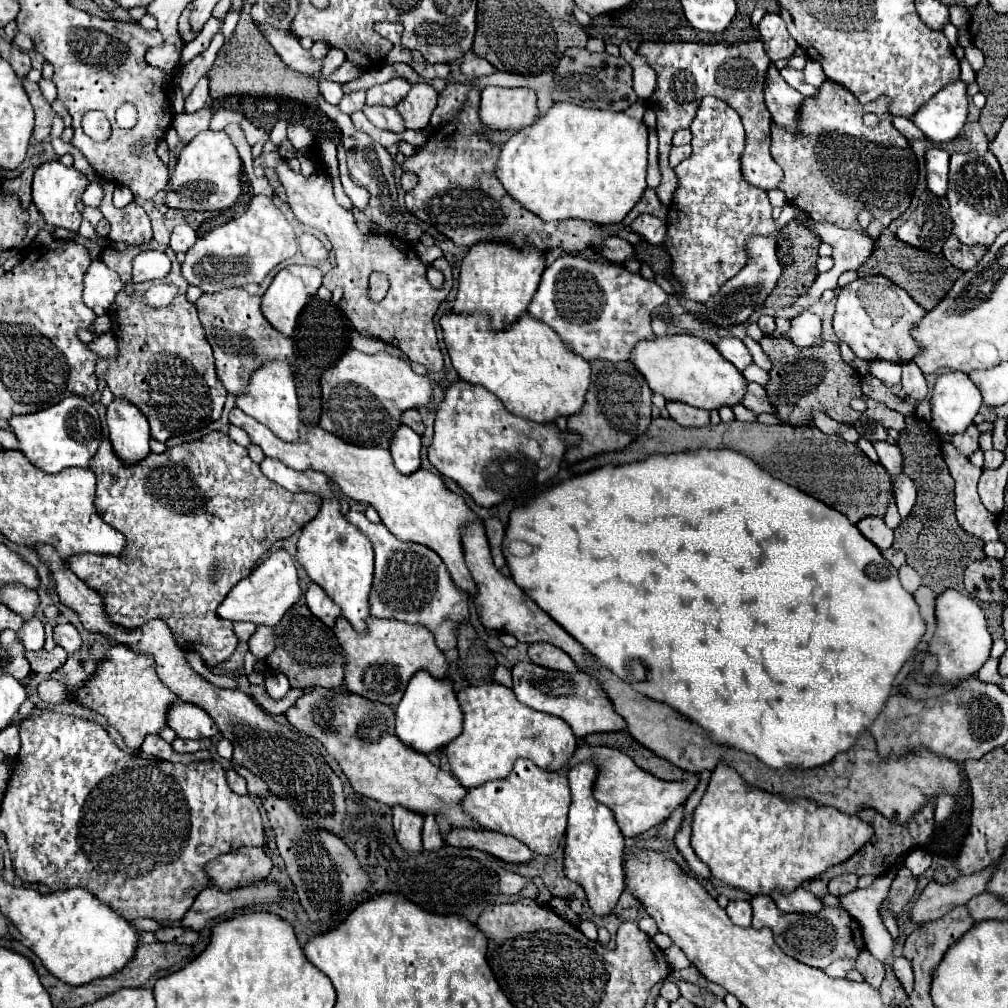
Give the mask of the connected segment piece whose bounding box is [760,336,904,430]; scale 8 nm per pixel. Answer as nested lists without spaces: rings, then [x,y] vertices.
[[[764,336],[760,340],[760,346],[774,364],[774,368],[770,370],[770,384],[766,386],[766,392],[768,392],[770,402],[776,408],[776,416],[782,422],[786,422],[790,426],[808,426],[812,422],[810,414],[814,410],[820,410],[820,412],[826,412],[836,422],[854,424],[862,414],[852,410],[850,400],[862,398],[868,404],[868,408],[864,412],[868,418],[880,422],[884,428],[904,430],[904,416],[900,412],[894,412],[894,410],[886,408],[882,402],[876,402],[862,394],[860,374],[842,360],[838,344],[820,342],[820,346],[800,350],[798,346],[792,346],[788,340]]]

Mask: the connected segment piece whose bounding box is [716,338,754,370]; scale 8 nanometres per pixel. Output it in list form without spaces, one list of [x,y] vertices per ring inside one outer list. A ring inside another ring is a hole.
[[[722,338],[716,348],[722,352],[722,356],[726,360],[730,360],[738,370],[744,370],[746,366],[750,366],[754,360],[748,352],[748,348],[744,346],[742,340],[736,340],[736,338]]]

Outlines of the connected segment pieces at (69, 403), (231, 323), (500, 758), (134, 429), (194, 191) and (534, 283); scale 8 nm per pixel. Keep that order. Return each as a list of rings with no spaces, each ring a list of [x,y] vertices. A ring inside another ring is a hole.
[[[68,396],[52,408],[38,410],[32,414],[12,416],[8,424],[18,438],[18,450],[36,468],[48,474],[54,474],[72,466],[88,468],[88,460],[96,454],[96,448],[100,446],[100,440],[102,440],[98,412],[82,396]],[[70,418],[72,418],[72,426],[70,426]]]
[[[224,288],[212,294],[204,293],[194,302],[206,340],[214,350],[216,374],[230,394],[244,392],[250,372],[262,366],[266,360],[286,360],[288,364],[294,362],[292,338],[286,338],[278,330],[274,330],[260,314],[258,304],[260,296],[252,296],[242,288]]]
[[[502,684],[468,686],[458,692],[458,702],[464,712],[464,732],[444,746],[452,772],[464,788],[474,788],[490,780],[506,778],[516,758],[528,758],[538,768],[556,772],[564,768],[578,740],[570,726],[552,714],[536,712],[518,702],[514,692]]]
[[[114,398],[108,406],[108,428],[110,428],[110,440],[114,446],[114,452],[120,460],[126,462],[138,462],[148,456],[150,452],[150,430],[148,420],[140,410],[124,400]]]
[[[206,130],[182,146],[172,176],[166,186],[164,204],[180,210],[220,212],[236,204],[242,194],[242,160],[226,132]]]
[[[476,242],[460,266],[460,286],[454,302],[454,312],[484,310],[492,316],[492,328],[506,328],[522,312],[526,312],[536,294],[540,276],[546,268],[546,252],[534,246],[508,246],[508,242]]]

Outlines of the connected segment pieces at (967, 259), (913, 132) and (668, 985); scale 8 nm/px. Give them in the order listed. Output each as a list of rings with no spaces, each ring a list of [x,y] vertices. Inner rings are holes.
[[[950,236],[946,242],[944,242],[944,248],[942,248],[942,254],[946,256],[946,260],[960,268],[960,270],[974,270],[974,266],[982,260],[982,256],[986,254],[986,248],[984,246],[962,246],[958,242],[956,236]]]
[[[894,118],[892,120],[896,130],[904,136],[904,138],[912,138],[912,140],[922,140],[922,130],[910,120],[910,118]]]
[[[664,980],[662,986],[660,986],[660,996],[664,996],[668,1002],[672,1002],[672,1000],[680,998],[680,990],[678,990],[678,986],[674,982]]]

